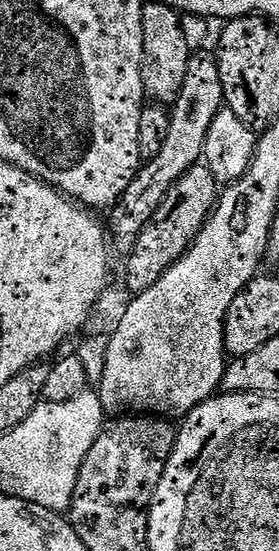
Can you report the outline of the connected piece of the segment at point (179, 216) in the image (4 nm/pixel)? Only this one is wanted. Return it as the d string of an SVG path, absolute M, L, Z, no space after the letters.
M198 164L190 168L178 182L167 192L167 196L155 212L155 216L147 224L147 228L139 236L139 240L133 245L131 253L128 255L129 263L125 266L125 282L133 289L134 295L143 293L151 284L155 284L189 250L189 245L195 236L205 226L205 221L213 213L213 208L217 204L219 197L219 183L215 176L203 164Z

